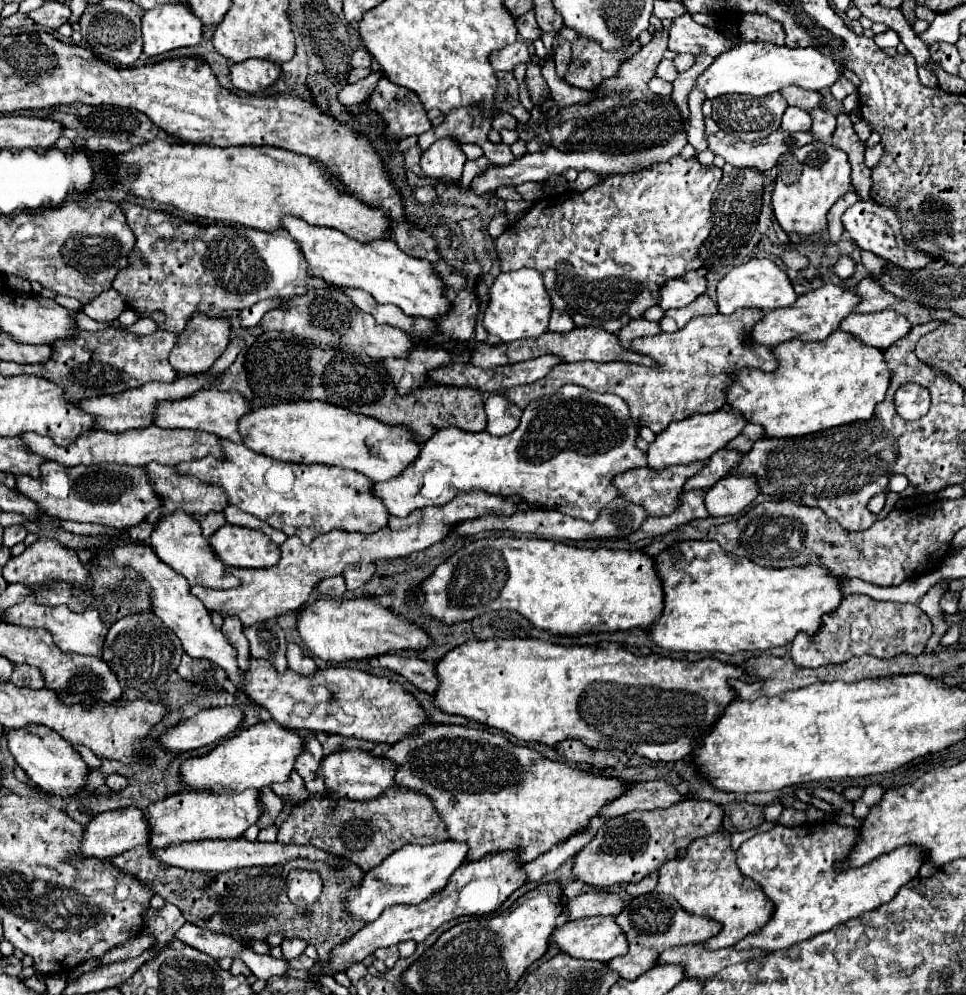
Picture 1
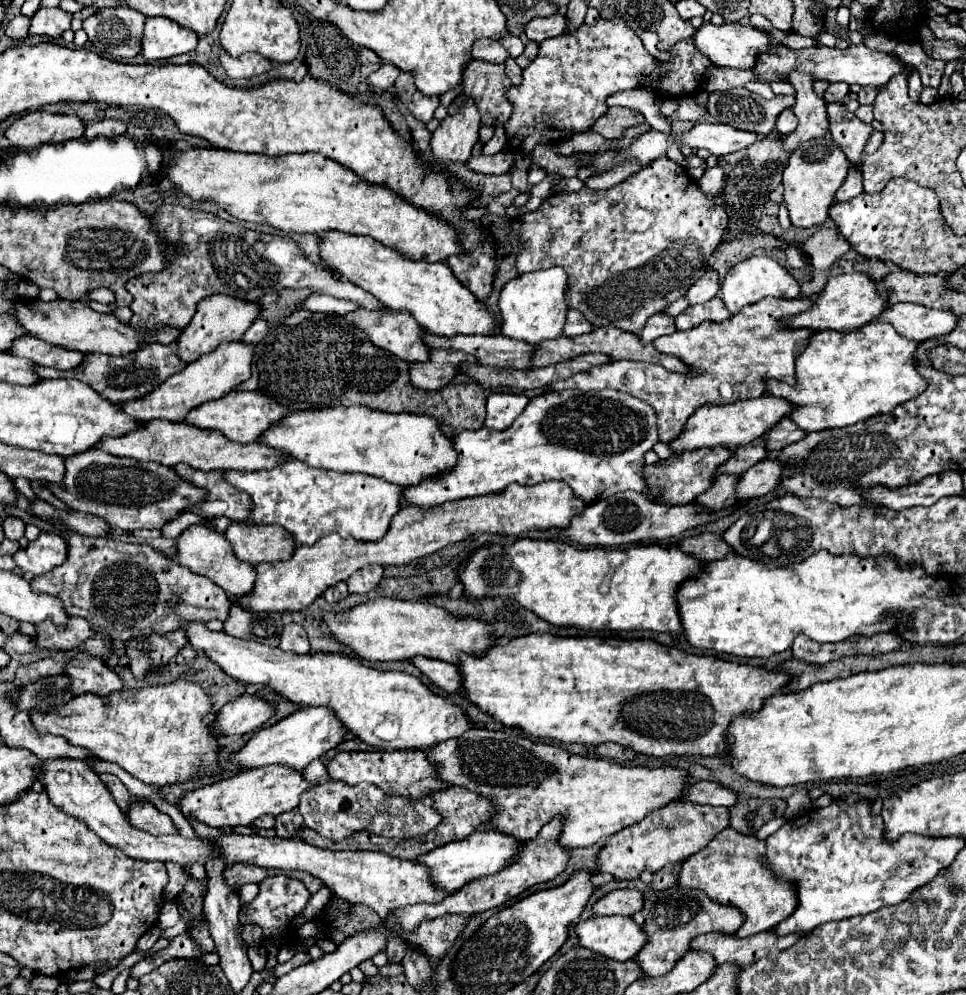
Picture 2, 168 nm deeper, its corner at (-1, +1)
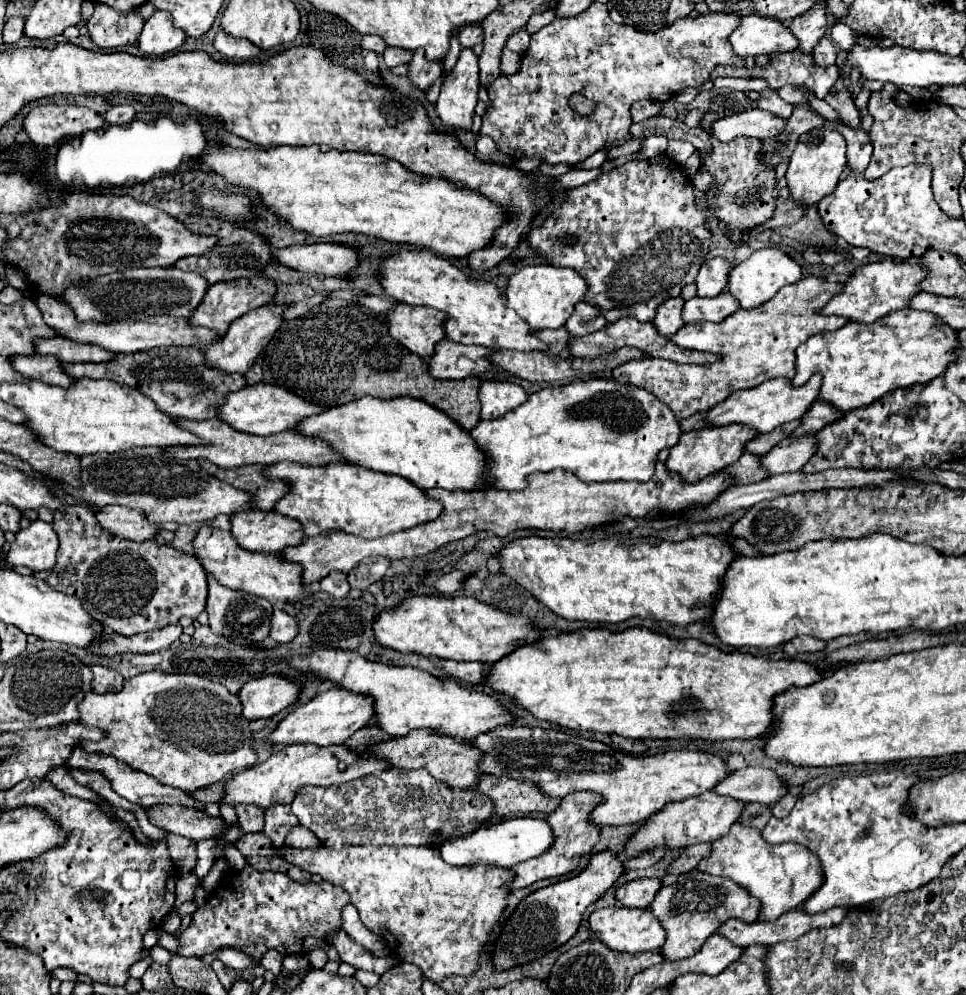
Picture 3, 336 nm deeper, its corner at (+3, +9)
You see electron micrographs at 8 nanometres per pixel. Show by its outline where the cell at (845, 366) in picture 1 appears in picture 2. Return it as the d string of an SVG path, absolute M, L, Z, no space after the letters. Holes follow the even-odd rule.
M879 322L865 324L863 328L857 328L855 332L847 332L847 334L835 330L815 332L809 338L807 350L797 358L797 370L795 370L797 382L789 386L783 382L765 380L767 394L789 400L793 410L787 414L787 418L791 418L805 432L851 426L871 416L891 412L897 404L911 400L911 396L917 396L919 392L923 392L923 388L927 388L925 380L917 374L913 366L915 348L917 342L899 336L891 324L879 324Z

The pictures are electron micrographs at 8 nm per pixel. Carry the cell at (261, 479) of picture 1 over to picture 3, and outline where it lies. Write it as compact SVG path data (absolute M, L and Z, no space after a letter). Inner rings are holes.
M279 462L267 466L265 474L273 480L279 478L291 484L291 492L275 504L275 510L283 516L297 518L303 524L307 536L317 536L325 530L341 530L363 538L379 538L423 522L431 522L443 512L443 506L437 500L431 500L427 492L409 480L375 472L357 464L307 466L295 462Z

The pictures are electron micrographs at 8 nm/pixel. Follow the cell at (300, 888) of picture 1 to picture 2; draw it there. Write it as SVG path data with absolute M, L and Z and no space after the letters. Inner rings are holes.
M277 874L277 876L267 876L261 884L259 884L259 894L257 898L249 904L241 908L241 916L239 922L241 924L259 924L263 928L263 938L269 936L277 936L277 934L285 934L289 936L289 932L293 930L293 918L307 906L311 898L311 892L305 888L305 884L297 878L289 878L285 874Z

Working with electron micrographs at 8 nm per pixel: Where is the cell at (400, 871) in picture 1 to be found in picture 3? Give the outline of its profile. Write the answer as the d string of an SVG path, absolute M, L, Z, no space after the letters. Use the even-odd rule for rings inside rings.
M511 818L503 820L499 824L493 824L489 828L481 828L473 832L471 836L463 838L453 838L445 842L439 852L447 864L453 866L475 866L475 864L489 864L489 866L499 866L499 868L511 868L523 860L541 856L551 848L555 840L555 834L551 832L551 826L547 826L545 820L541 818Z

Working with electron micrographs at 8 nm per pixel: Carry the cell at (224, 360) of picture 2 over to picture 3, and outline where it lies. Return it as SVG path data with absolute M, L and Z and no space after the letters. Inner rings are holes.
M269 304L269 306L261 306L257 310L251 310L247 312L245 316L237 318L231 326L229 326L229 332L223 336L221 342L217 344L211 344L207 346L203 352L205 352L205 358L207 362L217 368L217 370L223 370L223 372L239 372L239 374L245 374L253 362L257 360L257 356L261 354L261 350L269 344L269 340L273 338L273 334L281 328L283 324L283 312L285 312L287 304Z

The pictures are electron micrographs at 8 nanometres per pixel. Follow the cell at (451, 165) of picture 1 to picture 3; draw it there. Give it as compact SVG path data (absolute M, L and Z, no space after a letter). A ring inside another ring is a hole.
M461 48L459 60L445 76L437 100L437 114L447 126L471 128L479 88L479 56L471 48Z

